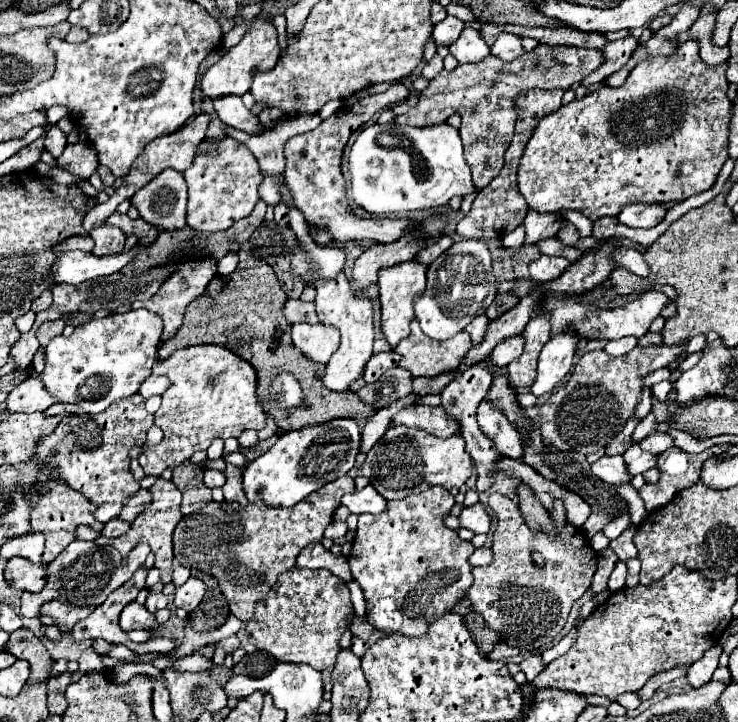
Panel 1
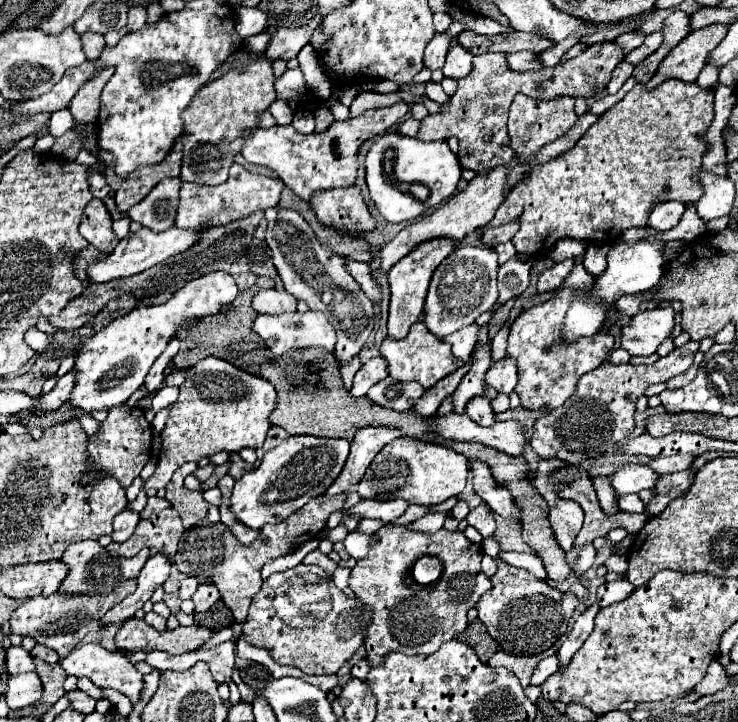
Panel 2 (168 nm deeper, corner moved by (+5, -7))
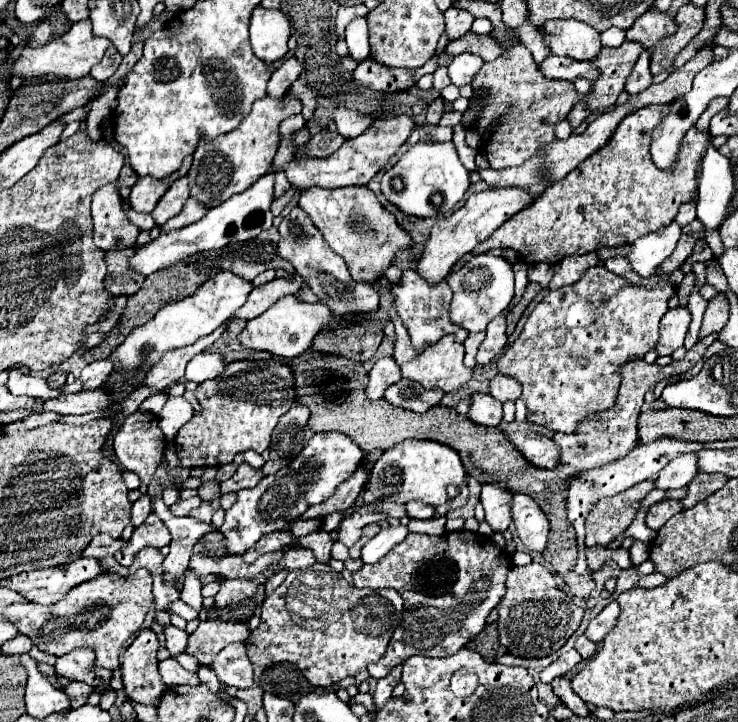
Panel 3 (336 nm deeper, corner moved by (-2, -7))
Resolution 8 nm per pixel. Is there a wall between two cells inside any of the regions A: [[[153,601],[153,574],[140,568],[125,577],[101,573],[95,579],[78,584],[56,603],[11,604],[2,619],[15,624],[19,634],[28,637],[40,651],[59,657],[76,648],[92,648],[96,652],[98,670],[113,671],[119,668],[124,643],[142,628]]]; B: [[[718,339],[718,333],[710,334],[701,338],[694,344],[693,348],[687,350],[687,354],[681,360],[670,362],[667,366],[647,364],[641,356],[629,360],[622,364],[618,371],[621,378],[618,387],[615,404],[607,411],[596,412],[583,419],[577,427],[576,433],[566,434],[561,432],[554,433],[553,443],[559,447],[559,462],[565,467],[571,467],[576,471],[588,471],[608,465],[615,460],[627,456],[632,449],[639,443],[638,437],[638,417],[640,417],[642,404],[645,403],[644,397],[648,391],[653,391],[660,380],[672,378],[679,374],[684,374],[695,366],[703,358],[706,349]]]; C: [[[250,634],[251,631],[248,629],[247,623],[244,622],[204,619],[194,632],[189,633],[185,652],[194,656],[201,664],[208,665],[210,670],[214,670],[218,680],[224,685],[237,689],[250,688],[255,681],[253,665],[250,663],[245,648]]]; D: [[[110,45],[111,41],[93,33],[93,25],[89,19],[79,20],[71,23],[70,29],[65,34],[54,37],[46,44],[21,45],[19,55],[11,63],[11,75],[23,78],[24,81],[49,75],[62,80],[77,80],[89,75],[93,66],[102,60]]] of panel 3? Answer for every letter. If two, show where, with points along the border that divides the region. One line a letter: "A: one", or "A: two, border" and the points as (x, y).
A: one
B: one
C: two, border (244, 643), (242, 641), (228, 643), (208, 665)
D: one

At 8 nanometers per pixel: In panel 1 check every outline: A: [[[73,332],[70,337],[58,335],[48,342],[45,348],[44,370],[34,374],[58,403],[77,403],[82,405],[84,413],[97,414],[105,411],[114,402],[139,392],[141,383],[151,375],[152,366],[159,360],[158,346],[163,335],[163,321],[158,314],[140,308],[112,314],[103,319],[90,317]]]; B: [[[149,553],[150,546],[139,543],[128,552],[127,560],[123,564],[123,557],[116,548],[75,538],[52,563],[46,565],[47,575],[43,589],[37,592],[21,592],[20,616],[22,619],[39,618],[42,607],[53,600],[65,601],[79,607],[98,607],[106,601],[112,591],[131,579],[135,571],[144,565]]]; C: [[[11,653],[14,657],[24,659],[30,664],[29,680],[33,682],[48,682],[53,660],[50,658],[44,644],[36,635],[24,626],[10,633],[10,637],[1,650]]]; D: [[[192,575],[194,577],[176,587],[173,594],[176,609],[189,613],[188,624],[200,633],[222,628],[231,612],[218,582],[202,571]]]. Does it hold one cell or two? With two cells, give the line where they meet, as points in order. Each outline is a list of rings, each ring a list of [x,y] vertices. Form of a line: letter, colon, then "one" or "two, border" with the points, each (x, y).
A: one
B: one
C: one
D: two, border (194, 577), (199, 578), (205, 584), (205, 590), (199, 603), (189, 613)

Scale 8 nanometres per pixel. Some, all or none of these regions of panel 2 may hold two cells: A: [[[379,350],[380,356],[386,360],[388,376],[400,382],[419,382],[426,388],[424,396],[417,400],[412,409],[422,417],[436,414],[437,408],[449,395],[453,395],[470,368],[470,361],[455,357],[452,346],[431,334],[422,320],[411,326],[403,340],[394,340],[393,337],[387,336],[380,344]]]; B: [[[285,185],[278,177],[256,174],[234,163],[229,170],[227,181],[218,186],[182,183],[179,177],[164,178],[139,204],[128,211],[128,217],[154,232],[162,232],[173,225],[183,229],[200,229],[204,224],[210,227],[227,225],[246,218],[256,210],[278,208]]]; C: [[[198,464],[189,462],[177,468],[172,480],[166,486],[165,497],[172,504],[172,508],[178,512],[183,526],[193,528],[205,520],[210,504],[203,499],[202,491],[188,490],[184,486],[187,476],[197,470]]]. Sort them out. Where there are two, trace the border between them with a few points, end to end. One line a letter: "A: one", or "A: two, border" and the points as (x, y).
A: two, border (464, 361), (462, 366), (448, 373), (426, 389)
B: two, border (182, 183), (178, 192), (178, 206), (175, 212), (174, 224)
C: one

